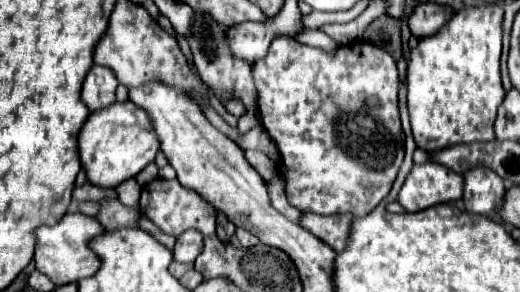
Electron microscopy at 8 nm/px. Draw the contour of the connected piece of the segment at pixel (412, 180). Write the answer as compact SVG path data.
M441 163L413 165L397 201L411 213L463 197L463 177Z

